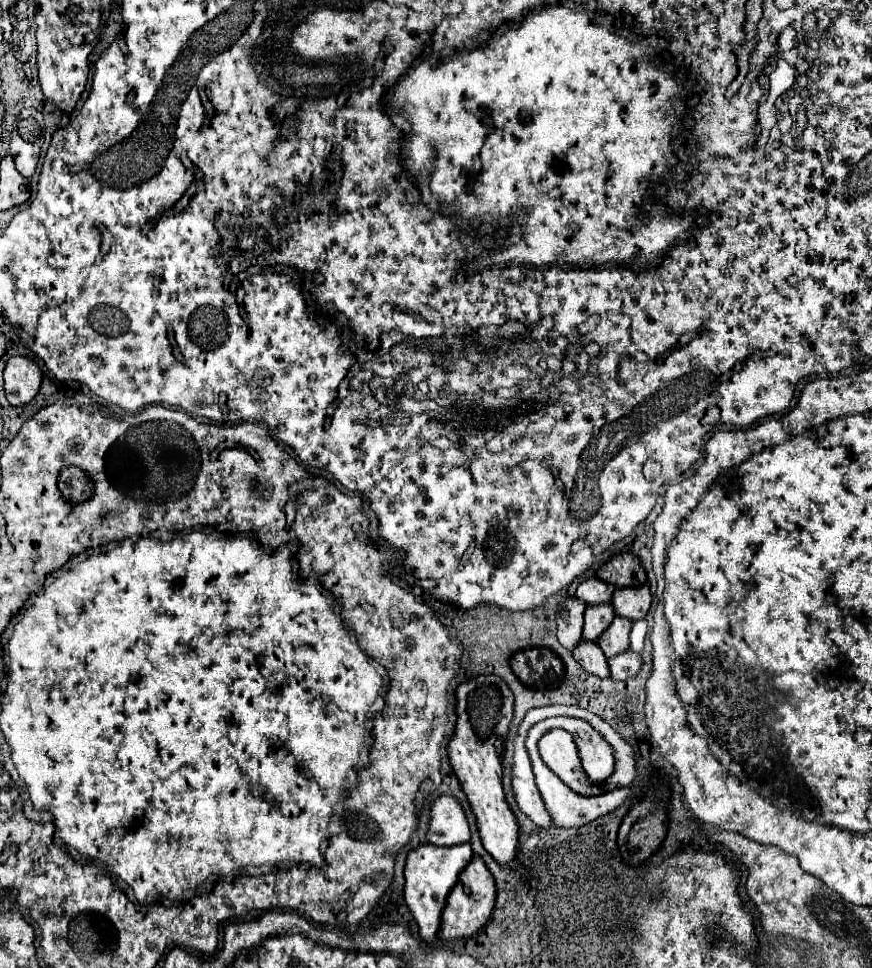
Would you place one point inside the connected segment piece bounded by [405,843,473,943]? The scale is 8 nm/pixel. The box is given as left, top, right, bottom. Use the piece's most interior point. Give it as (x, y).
(430, 872)

